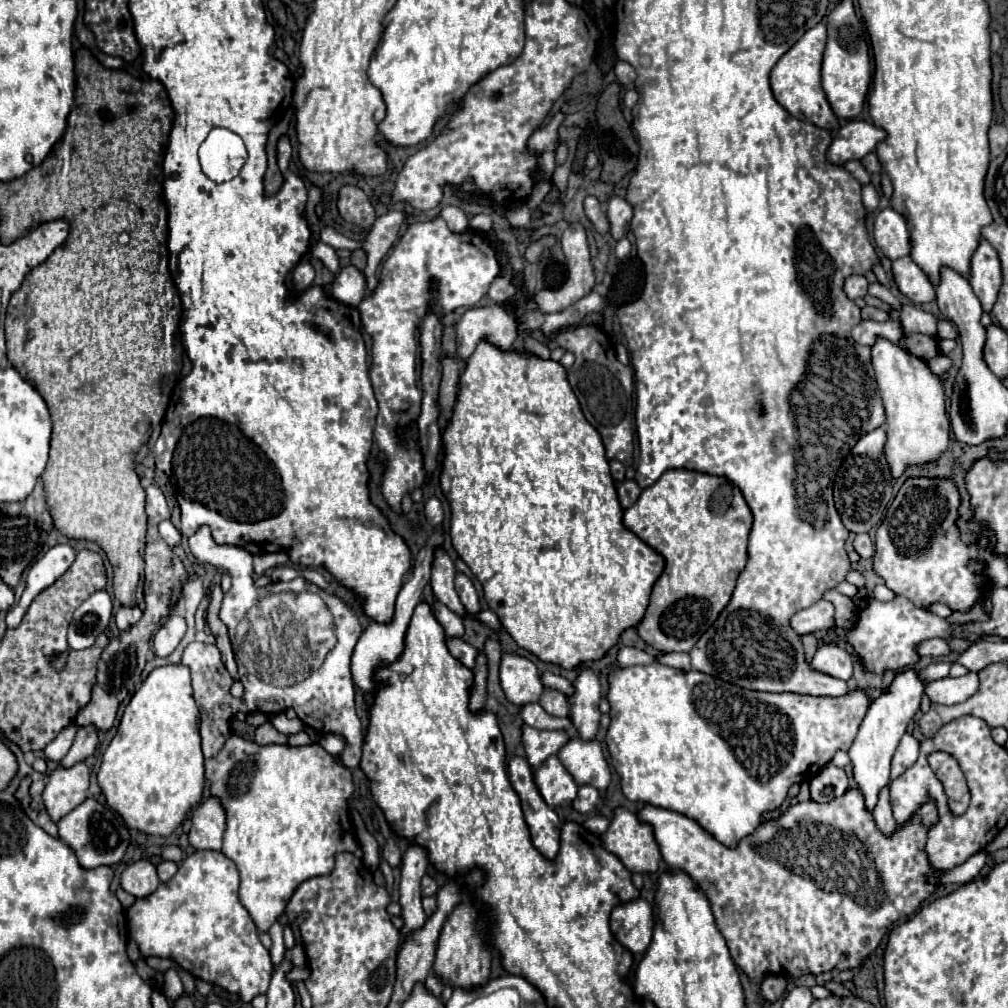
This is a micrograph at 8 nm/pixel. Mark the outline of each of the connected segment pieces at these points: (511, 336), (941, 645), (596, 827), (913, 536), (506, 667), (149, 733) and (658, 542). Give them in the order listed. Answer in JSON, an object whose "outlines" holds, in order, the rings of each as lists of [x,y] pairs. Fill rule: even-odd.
{"outlines":[[[[485,306],[469,310],[461,316],[457,326],[457,358],[467,362],[479,342],[489,342],[507,352],[517,338],[515,318],[501,306]]],[[[933,638],[933,640],[927,640],[923,644],[919,644],[919,654],[921,656],[933,656],[933,658],[939,658],[939,656],[949,656],[951,654],[951,648],[945,640],[939,640],[939,638]]],[[[597,814],[595,818],[587,818],[583,826],[585,826],[587,830],[591,830],[593,834],[603,834],[603,832],[609,828],[609,824],[611,824],[609,818],[603,818],[601,814]]],[[[907,478],[875,532],[873,572],[885,580],[885,586],[889,590],[909,598],[921,610],[927,610],[931,604],[941,602],[955,612],[969,612],[979,604],[983,594],[991,590],[991,580],[985,576],[985,562],[979,560],[979,554],[989,548],[989,538],[979,536],[969,544],[961,540],[959,528],[955,524],[959,518],[959,504],[961,494],[953,478]]],[[[505,654],[501,660],[501,688],[507,700],[515,706],[537,702],[543,692],[535,664],[515,654]]],[[[167,664],[155,668],[141,684],[141,688],[133,694],[127,704],[117,734],[103,754],[103,762],[97,774],[99,786],[107,798],[107,804],[123,816],[129,828],[155,834],[169,836],[187,816],[187,812],[199,804],[205,788],[205,770],[203,770],[203,754],[201,754],[201,736],[197,724],[197,704],[193,700],[191,676],[189,668],[183,664]]],[[[671,468],[653,486],[645,488],[639,500],[625,510],[623,524],[635,532],[643,542],[665,556],[667,566],[653,586],[651,606],[637,626],[639,636],[663,652],[689,652],[699,636],[705,632],[705,624],[711,626],[721,610],[729,604],[735,590],[735,580],[747,562],[747,538],[753,524],[753,514],[737,486],[725,476],[711,476],[705,472]],[[697,602],[707,606],[707,612],[697,612]]]]}

